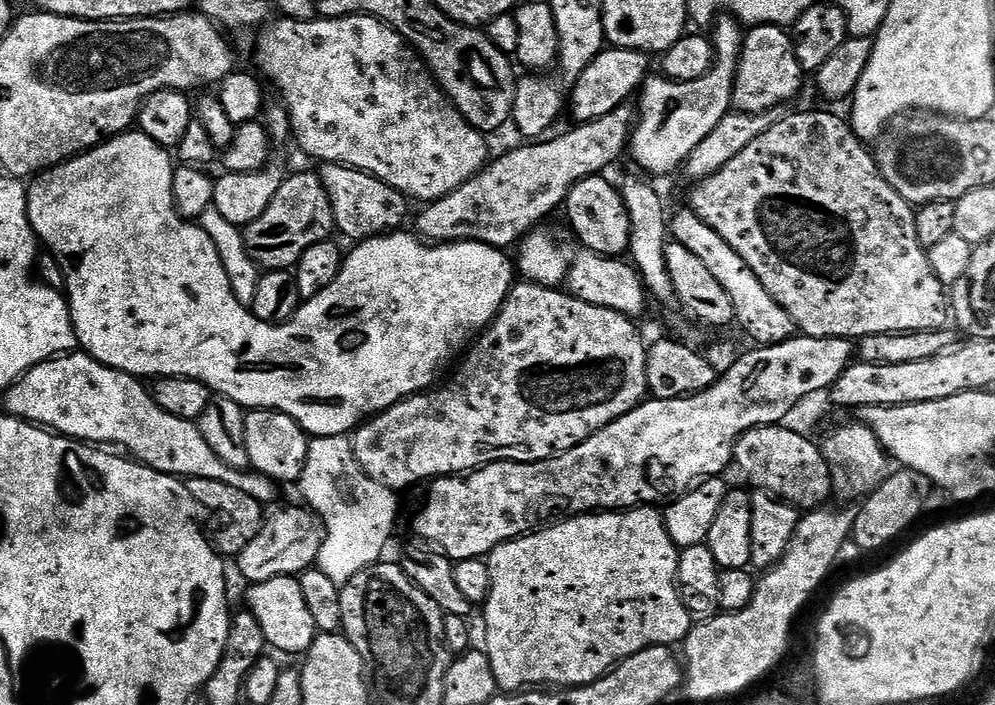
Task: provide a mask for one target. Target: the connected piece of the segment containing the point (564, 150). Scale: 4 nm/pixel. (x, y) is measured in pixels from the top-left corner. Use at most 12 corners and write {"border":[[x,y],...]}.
{"border":[[625,106],[489,159],[415,235],[508,250],[630,144]]}

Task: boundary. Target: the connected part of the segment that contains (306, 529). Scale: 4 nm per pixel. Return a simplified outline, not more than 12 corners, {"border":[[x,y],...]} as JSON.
{"border":[[307,507],[265,519],[235,557],[249,585],[316,564],[321,525]]}

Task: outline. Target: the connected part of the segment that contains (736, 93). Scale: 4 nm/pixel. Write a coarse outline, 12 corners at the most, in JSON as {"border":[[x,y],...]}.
{"border":[[747,29],[732,108],[784,106],[806,80],[792,33]]}

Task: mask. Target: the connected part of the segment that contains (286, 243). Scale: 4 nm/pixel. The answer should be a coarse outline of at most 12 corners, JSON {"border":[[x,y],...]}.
{"border":[[293,171],[243,229],[264,270],[295,269],[335,232],[315,171]]}

